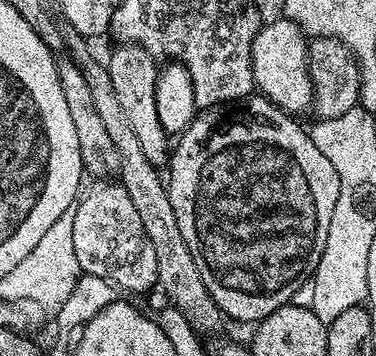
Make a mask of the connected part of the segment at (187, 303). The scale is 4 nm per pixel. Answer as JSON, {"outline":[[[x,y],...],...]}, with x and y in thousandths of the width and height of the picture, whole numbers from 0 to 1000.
{"outline":[[[197,90],[181,93],[173,107],[176,138],[189,138],[186,160],[221,197],[226,225],[247,258],[247,292],[258,301],[269,340],[279,346],[279,371],[290,371],[301,416],[311,416],[316,430],[314,503],[343,539],[343,562],[354,562],[354,584],[364,584],[364,607],[375,607],[375,629],[386,629],[386,663],[396,663],[407,708],[418,708],[420,801],[434,803],[444,823],[441,846],[489,882],[519,930],[540,944],[561,938],[598,907],[593,871],[566,843],[566,831],[556,831],[556,809],[545,809],[545,787],[535,787],[535,764],[524,764],[524,742],[481,663],[481,640],[471,640],[471,607],[460,607],[460,573],[449,573],[436,492],[407,461],[396,461],[396,449],[386,449],[386,427],[375,427],[354,348],[343,348],[332,312],[311,284],[311,247],[301,247],[301,225],[290,225],[282,183],[242,154],[231,118],[223,98]]]}

